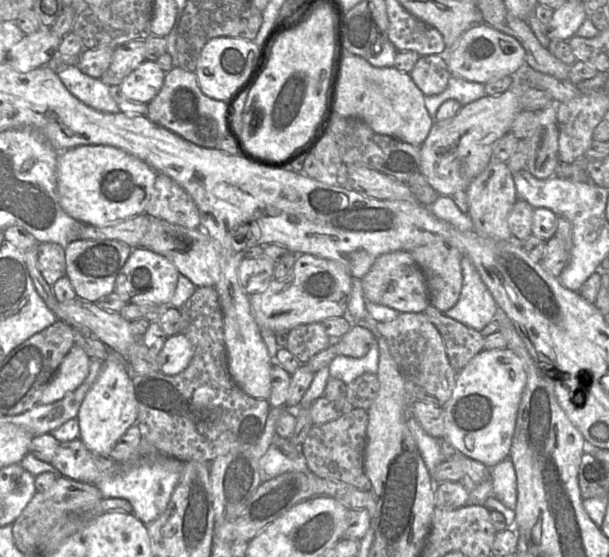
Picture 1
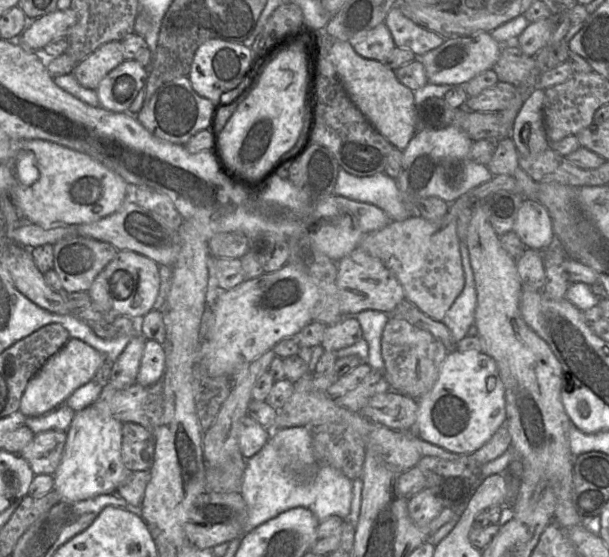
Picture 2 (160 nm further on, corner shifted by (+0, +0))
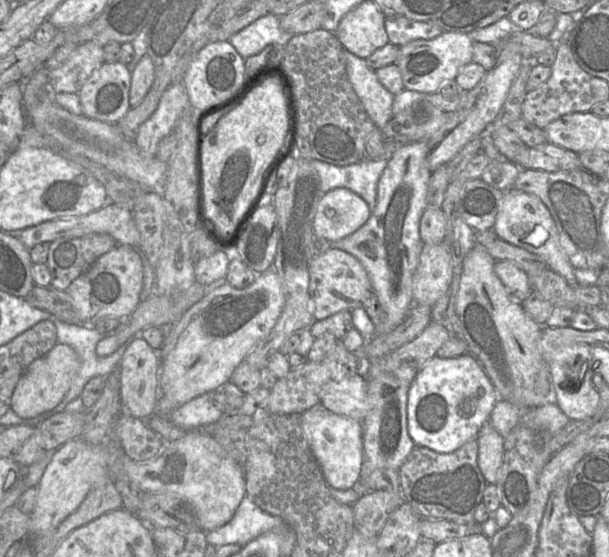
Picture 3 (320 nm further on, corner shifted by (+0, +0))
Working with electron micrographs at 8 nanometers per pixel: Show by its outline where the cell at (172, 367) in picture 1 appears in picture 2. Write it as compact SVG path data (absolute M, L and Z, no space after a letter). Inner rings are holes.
M146 340L136 382L152 385L162 379L165 370L165 347L155 340Z

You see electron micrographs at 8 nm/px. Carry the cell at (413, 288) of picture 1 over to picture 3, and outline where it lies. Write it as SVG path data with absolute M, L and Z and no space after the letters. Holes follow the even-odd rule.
M330 248L314 258L309 267L309 275L309 294L314 304L315 320L362 307L365 296L372 291L368 274L360 261L341 249Z

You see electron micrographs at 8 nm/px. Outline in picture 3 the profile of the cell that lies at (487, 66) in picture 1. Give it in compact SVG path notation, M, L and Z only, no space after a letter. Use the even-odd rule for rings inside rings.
M446 31L440 36L425 40L418 39L401 46L398 58L395 62L400 68L404 88L406 90L413 90L422 93L434 93L446 82L455 80L461 68L470 62L473 57L473 40L467 33L457 33Z

